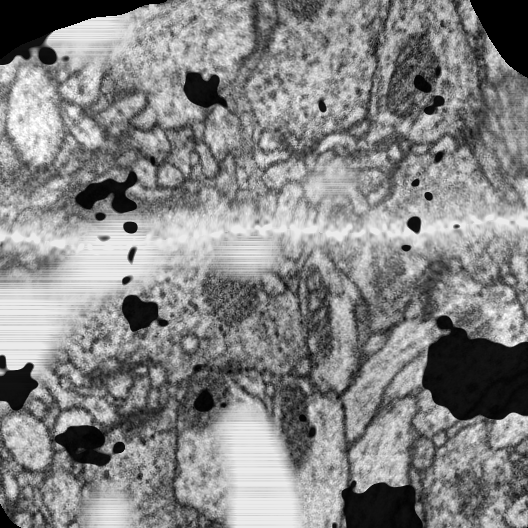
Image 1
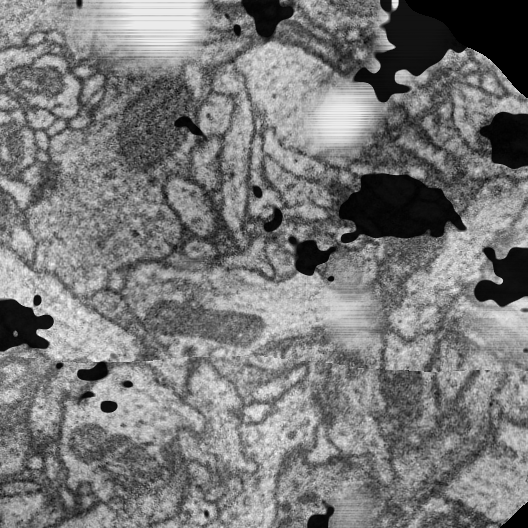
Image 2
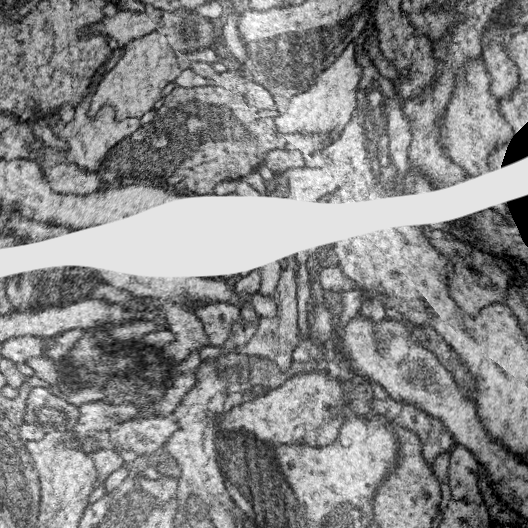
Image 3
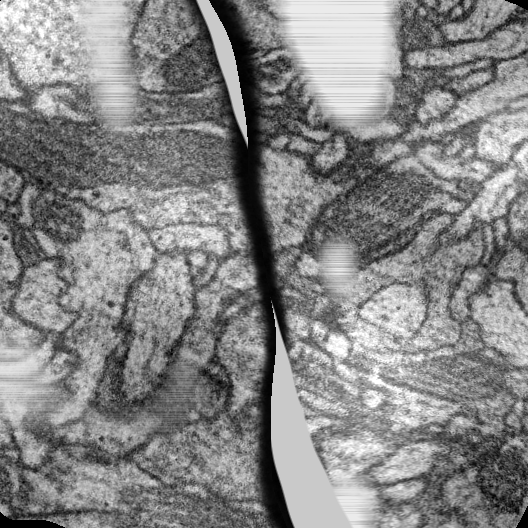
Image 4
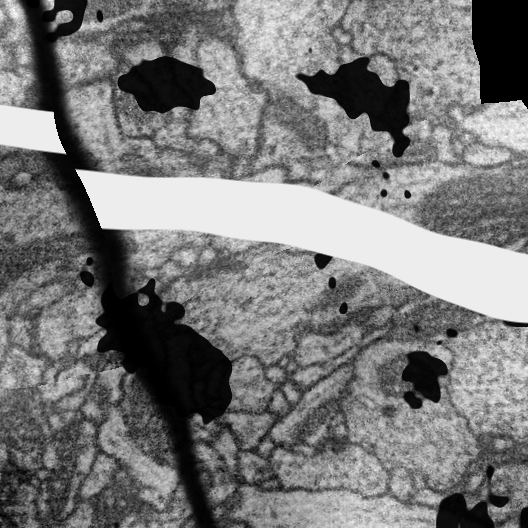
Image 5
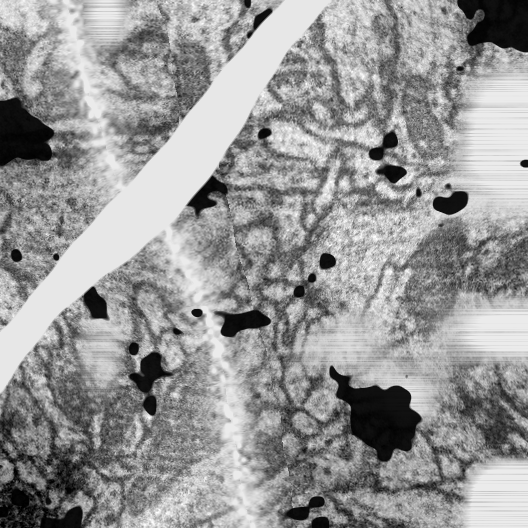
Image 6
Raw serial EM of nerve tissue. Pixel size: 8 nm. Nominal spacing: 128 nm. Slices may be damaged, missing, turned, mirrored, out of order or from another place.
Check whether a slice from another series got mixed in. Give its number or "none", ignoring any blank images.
1

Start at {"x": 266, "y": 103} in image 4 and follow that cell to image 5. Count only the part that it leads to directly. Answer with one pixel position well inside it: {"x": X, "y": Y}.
{"x": 279, "y": 405}

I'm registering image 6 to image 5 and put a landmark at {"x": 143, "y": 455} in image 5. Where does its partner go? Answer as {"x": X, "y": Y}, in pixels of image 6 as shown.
{"x": 181, "y": 453}

